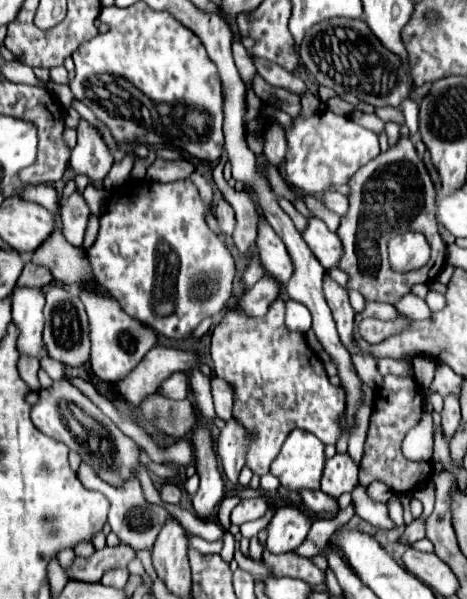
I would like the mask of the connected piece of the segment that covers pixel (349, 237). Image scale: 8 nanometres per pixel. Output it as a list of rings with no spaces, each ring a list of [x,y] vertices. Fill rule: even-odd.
[[[399,136],[397,144],[389,146],[387,152],[381,152],[369,164],[361,166],[359,172],[349,180],[349,210],[341,216],[337,236],[343,244],[341,270],[349,272],[347,290],[359,290],[367,300],[377,302],[399,302],[405,294],[411,292],[411,286],[417,282],[431,282],[437,278],[445,266],[447,246],[439,236],[437,222],[433,220],[435,212],[435,186],[429,182],[429,174],[423,172],[423,162],[417,160],[417,152],[409,136]],[[399,232],[421,232],[427,236],[431,246],[431,258],[423,268],[409,272],[395,272],[389,266],[387,242]]]

